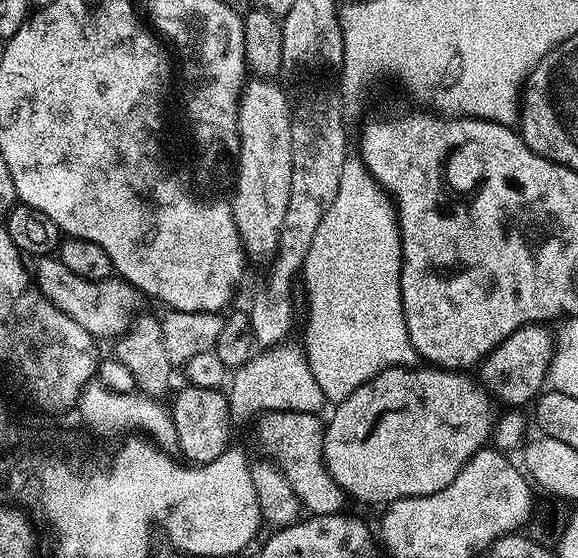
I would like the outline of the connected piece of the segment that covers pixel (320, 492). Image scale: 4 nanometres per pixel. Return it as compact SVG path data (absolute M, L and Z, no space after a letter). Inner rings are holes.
M266 412L258 418L259 433L265 444L271 448L270 454L287 474L289 486L293 487L302 508L308 514L320 517L344 512L345 494L334 481L323 457L324 422L313 413Z

